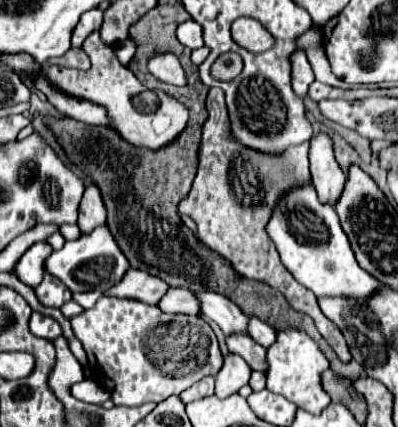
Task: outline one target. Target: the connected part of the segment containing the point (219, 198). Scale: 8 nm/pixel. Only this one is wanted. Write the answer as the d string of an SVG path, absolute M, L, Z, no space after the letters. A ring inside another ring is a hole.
M218 87L210 88L205 104L208 121L204 123L202 131L198 173L190 193L180 201L178 211L196 221L200 241L226 257L238 275L268 283L270 287L278 289L296 311L314 319L316 329L334 349L334 353L342 361L350 361L350 351L342 331L330 319L326 319L326 315L322 315L314 293L302 287L282 265L272 239L266 235L266 223L278 205L278 199L282 199L282 195L294 187L312 183L308 171L308 143L290 147L278 155L264 155L262 151L242 147L230 135L230 117L224 91Z

